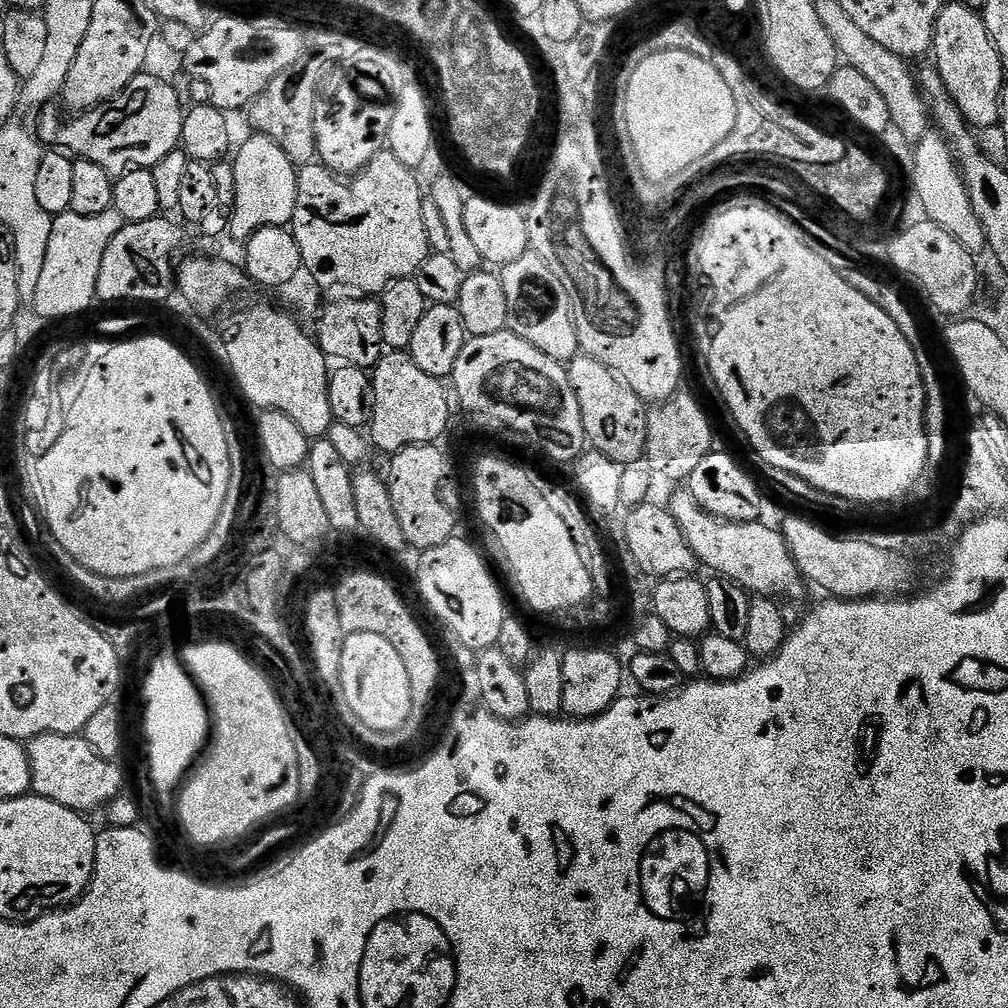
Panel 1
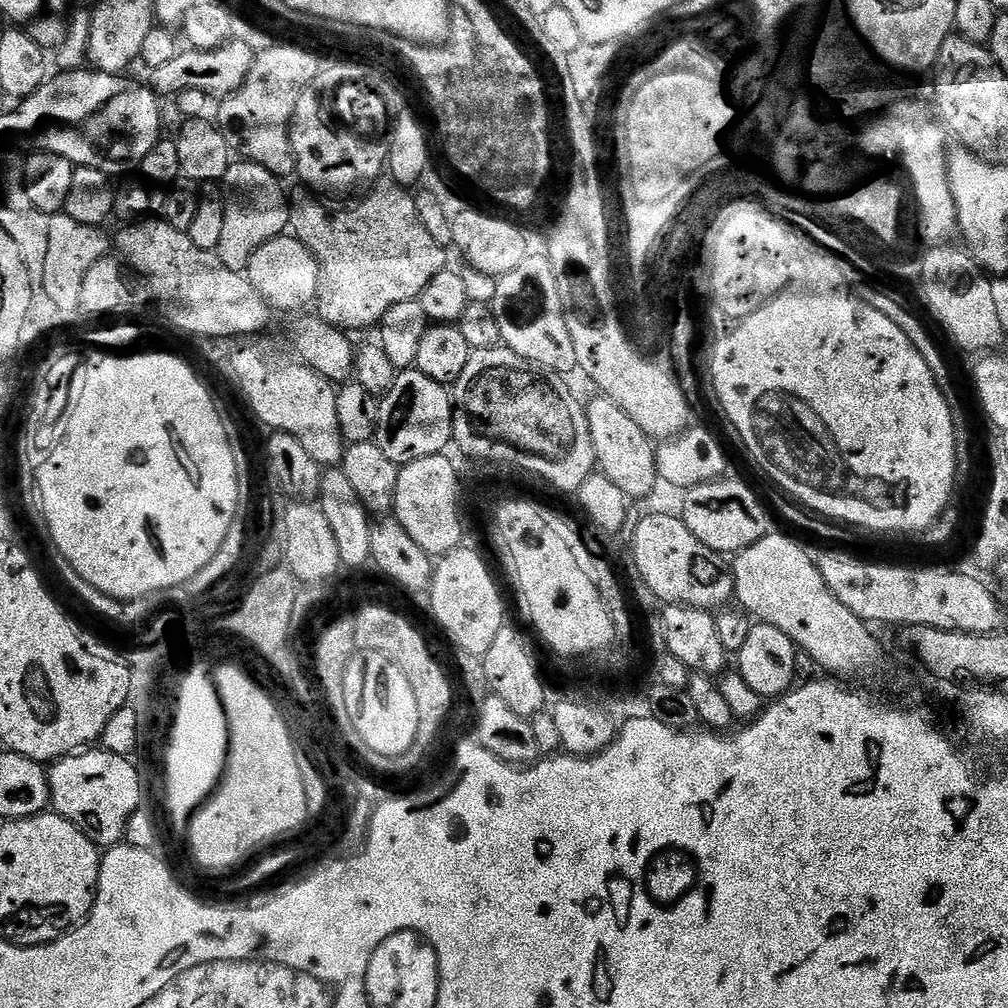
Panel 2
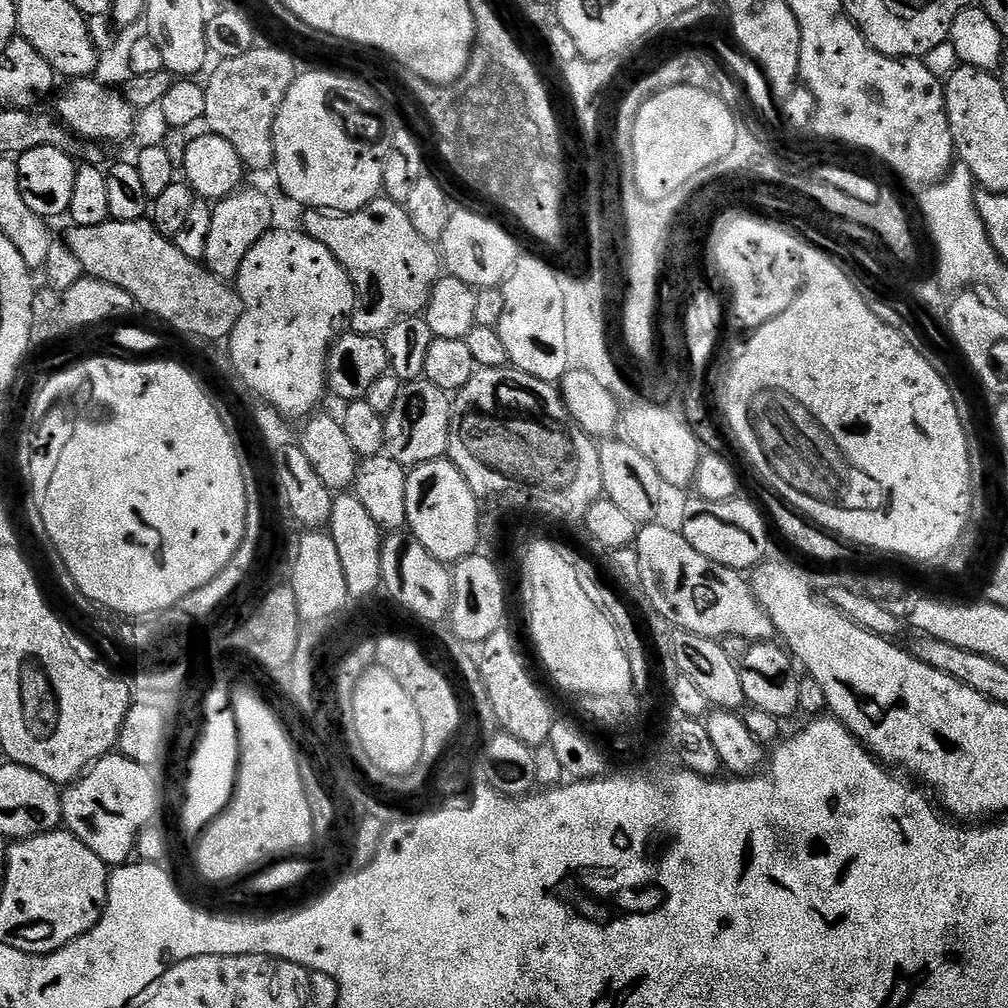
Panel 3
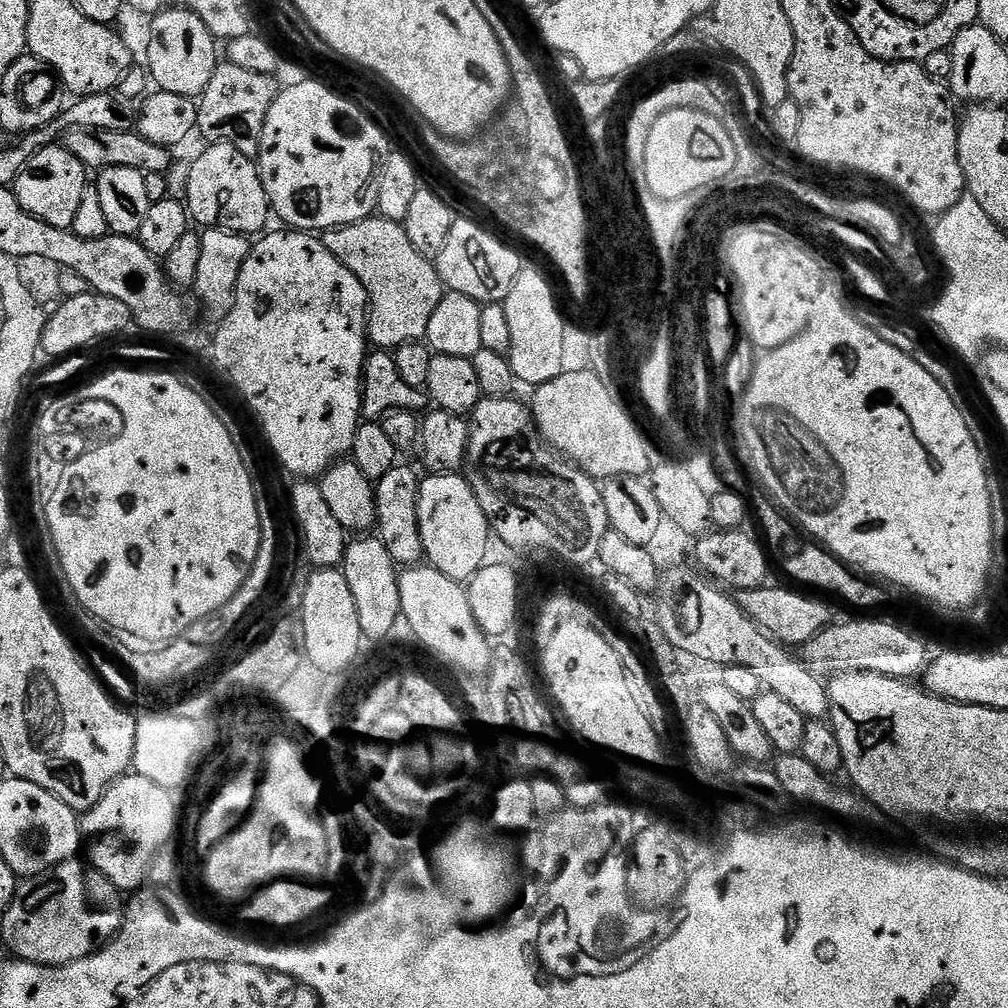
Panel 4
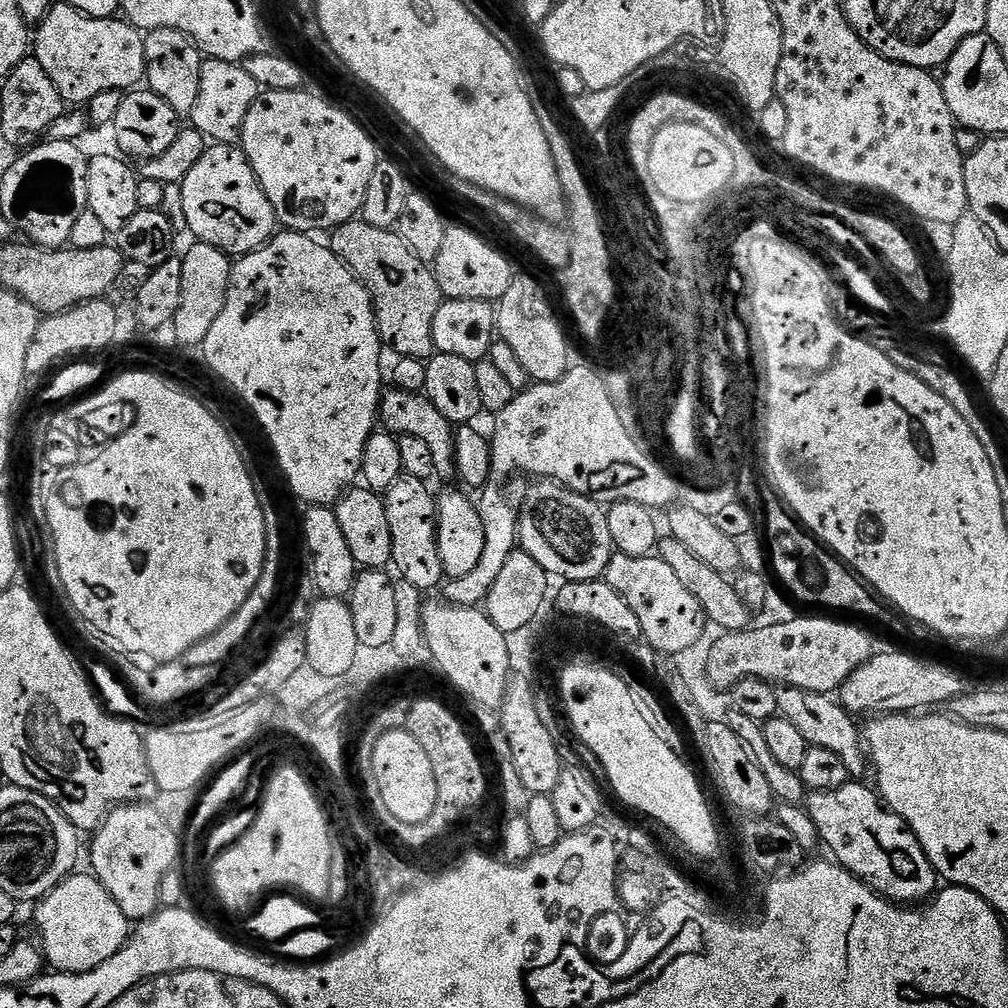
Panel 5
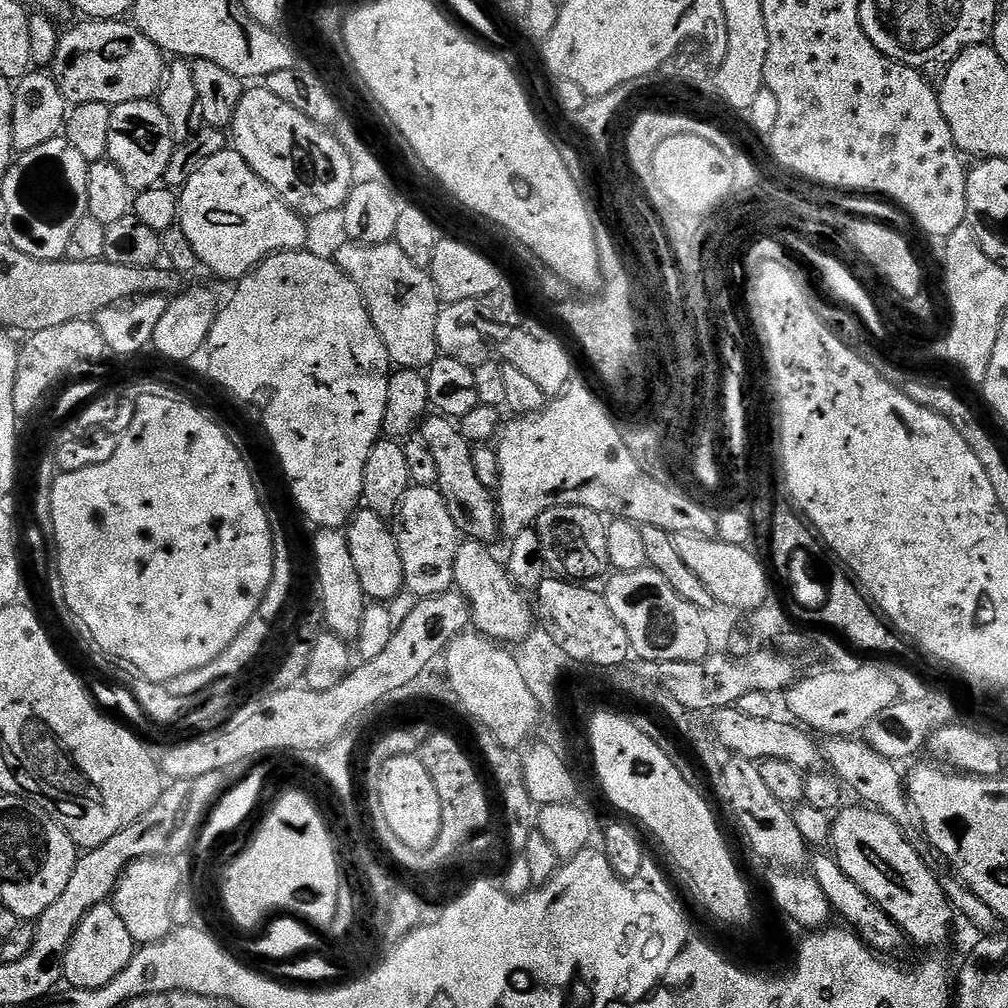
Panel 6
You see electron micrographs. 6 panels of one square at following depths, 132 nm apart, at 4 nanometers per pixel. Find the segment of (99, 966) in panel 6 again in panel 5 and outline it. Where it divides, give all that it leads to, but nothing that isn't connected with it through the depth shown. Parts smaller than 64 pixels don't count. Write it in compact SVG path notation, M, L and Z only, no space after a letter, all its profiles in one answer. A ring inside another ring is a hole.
M87 875L67 876L56 889L49 892L35 905L36 928L40 931L38 940L44 950L44 959L58 972L94 970L98 966L102 966L102 962L110 962L110 958L114 958L114 954L121 952L128 942L130 922L126 918L126 914L122 914L122 906L118 906L118 902L114 902L114 898L110 898L106 886L102 886L102 882L96 879L95 875Z

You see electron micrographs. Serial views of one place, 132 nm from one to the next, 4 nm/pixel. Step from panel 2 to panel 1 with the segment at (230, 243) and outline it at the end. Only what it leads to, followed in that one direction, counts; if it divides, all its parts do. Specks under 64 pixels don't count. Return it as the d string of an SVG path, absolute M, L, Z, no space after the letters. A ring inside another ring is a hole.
M263 134L252 137L235 149L236 157L231 161L234 166L234 188L236 201L232 207L230 236L240 242L246 242L258 230L263 228L283 228L291 225L296 205L297 165L282 150L277 140Z

